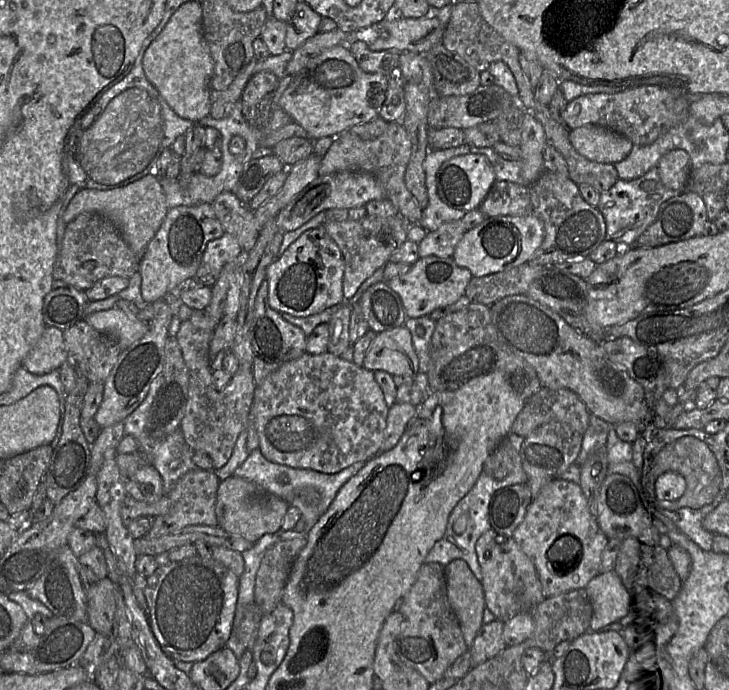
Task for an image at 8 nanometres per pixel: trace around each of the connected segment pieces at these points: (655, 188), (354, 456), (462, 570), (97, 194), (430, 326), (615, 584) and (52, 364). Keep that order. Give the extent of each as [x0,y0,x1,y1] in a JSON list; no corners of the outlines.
[[597,167,680,249],[250,351,389,474],[444,559,484,648],[62,174,169,259],[403,316,435,398],[585,572,636,631],[22,326,69,375]]

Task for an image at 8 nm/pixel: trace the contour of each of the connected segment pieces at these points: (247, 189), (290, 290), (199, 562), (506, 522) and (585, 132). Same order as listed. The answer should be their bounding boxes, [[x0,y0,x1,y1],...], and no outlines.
[[234,154,284,204],[266,226,345,317],[144,556,239,663],[489,484,533,538],[569,125,633,164]]

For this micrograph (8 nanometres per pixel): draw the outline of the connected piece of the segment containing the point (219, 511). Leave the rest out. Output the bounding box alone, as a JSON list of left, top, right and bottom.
[215,476,290,543]

